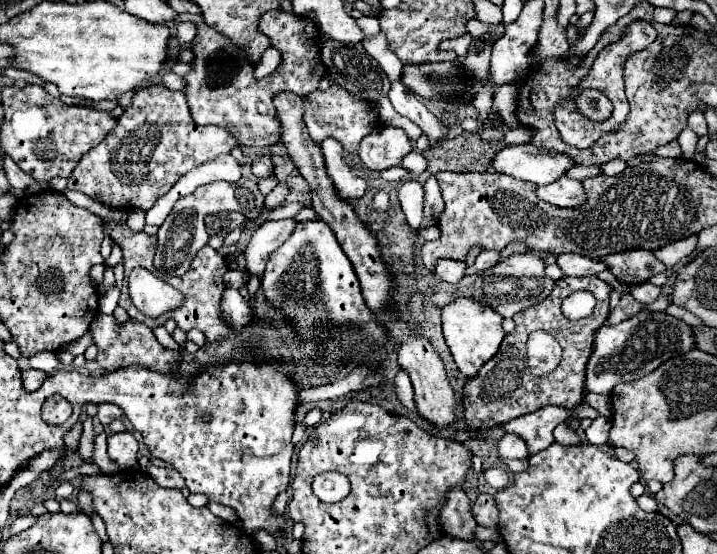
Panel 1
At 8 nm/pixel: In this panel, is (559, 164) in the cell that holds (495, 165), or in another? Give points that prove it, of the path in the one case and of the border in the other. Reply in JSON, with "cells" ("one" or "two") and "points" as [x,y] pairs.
{"cells":"one","points":[[527,163]]}

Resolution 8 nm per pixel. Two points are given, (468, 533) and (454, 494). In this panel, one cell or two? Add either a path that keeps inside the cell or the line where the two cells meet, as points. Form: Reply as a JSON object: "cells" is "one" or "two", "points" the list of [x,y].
{"cells":"one","points":[[463,501]]}

